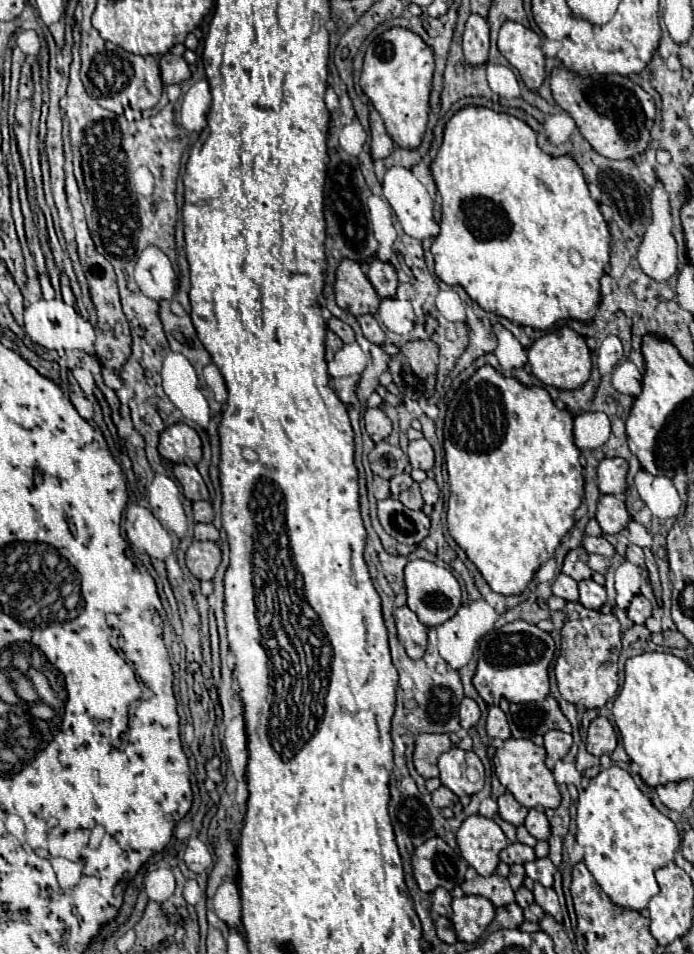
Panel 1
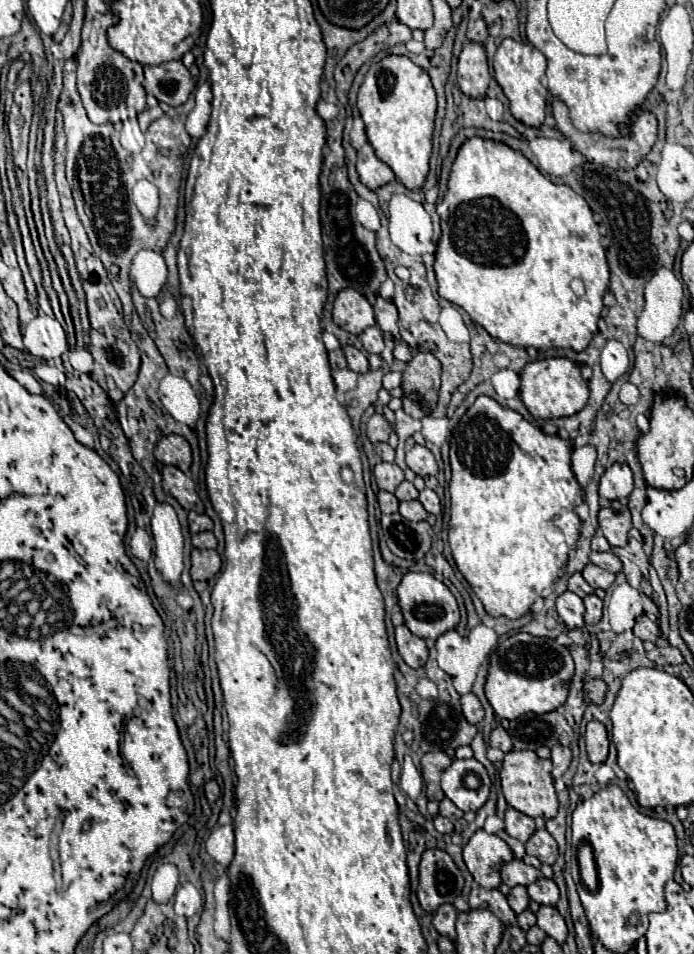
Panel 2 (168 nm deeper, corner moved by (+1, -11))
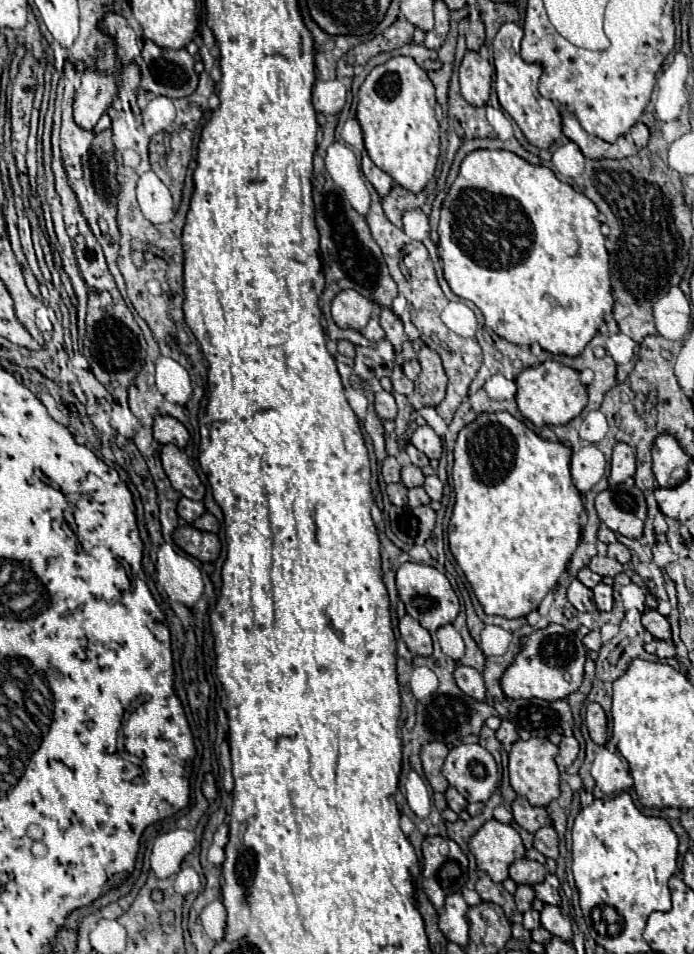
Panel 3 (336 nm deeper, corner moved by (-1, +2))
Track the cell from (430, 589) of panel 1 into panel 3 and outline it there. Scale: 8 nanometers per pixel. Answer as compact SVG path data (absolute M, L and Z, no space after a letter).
M408 561L396 573L396 587L398 587L398 595L400 595L402 603L406 605L406 613L410 617L418 619L422 623L422 627L428 629L430 633L434 633L442 625L454 623L454 619L460 611L460 603L458 603L458 597L452 589L450 581L436 567Z

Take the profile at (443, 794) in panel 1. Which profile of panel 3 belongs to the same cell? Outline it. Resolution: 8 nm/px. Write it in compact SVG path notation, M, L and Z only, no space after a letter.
M448 787L448 791L446 791L446 801L448 801L448 807L450 807L452 811L456 811L456 813L460 813L462 809L466 809L466 805L468 805L468 801L466 801L454 787Z

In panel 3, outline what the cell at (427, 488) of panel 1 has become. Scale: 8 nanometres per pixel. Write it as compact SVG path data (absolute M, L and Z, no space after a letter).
M436 475L426 477L424 489L426 489L426 493L430 495L430 499L434 499L434 501L440 501L440 499L442 499L442 489L444 489L444 485L442 485L442 481L440 481Z

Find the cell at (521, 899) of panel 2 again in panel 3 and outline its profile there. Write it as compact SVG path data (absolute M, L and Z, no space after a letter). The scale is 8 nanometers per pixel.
M518 885L516 887L516 905L518 905L518 911L528 911L532 907L532 901L534 901L534 889L530 885Z

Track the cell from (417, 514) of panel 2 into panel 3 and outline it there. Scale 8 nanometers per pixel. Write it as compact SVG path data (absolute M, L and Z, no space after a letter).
M412 487L412 489L408 489L408 505L410 505L410 507L430 505L430 497L426 495L424 487Z

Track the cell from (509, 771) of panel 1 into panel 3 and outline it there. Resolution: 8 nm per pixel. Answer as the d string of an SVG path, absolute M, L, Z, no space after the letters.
M548 739L516 741L508 753L510 785L516 791L516 795L526 797L532 807L546 807L552 799L560 795L560 775L554 761L556 755L558 755L558 747Z

